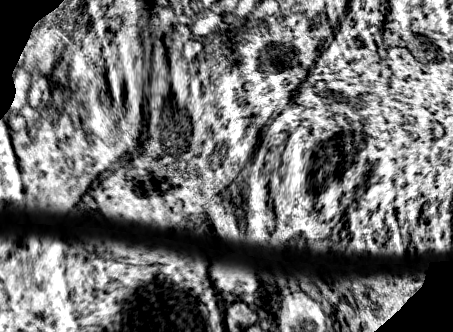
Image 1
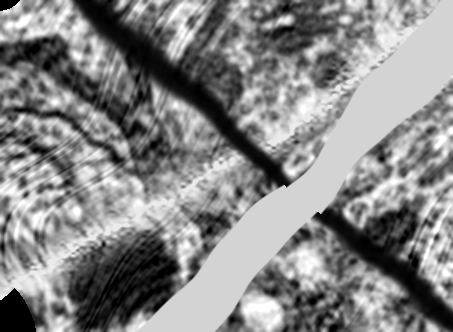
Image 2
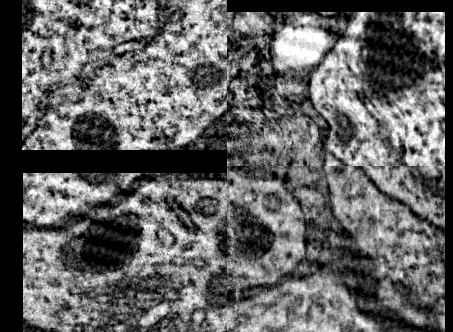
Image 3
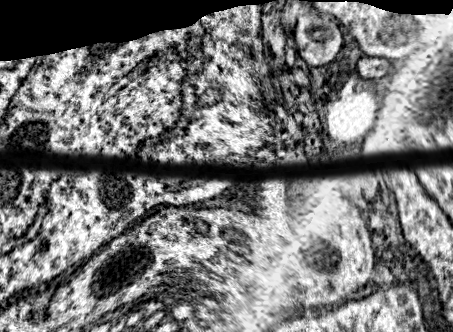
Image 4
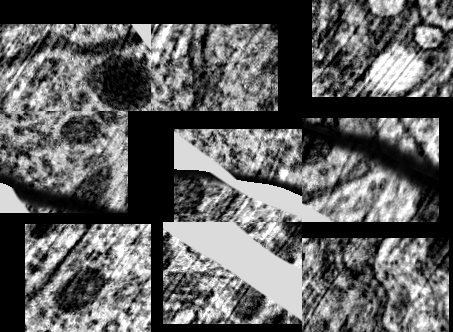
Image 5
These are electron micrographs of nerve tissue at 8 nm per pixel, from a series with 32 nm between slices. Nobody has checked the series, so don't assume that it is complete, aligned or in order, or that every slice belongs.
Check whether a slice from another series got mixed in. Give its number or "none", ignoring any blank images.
none

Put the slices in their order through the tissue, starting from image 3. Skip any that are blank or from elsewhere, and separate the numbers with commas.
3, 5, 4, 1, 2

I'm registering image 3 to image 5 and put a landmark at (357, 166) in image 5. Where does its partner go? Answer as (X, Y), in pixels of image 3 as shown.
(295, 267)

